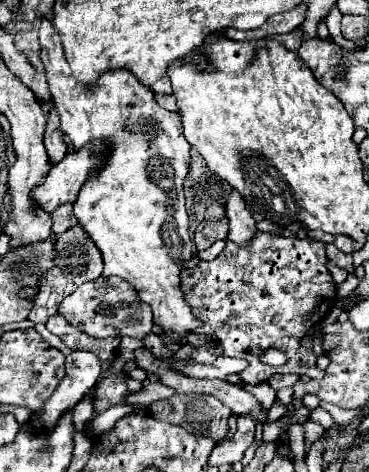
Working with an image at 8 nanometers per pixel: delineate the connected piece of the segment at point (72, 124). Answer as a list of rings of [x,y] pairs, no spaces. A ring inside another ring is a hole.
[[[47,20],[41,22],[39,40],[43,48],[41,62],[45,66],[51,98],[61,116],[61,130],[69,136],[73,150],[87,146],[91,140],[101,140],[107,148],[105,156],[93,152],[93,158],[99,164],[91,170],[77,202],[73,204],[77,224],[87,232],[87,236],[91,236],[103,256],[103,278],[119,276],[127,280],[137,290],[139,298],[151,306],[153,322],[163,330],[163,336],[175,344],[183,342],[191,332],[201,328],[201,322],[191,314],[191,306],[187,304],[181,290],[181,270],[193,256],[193,242],[189,238],[189,218],[183,196],[183,180],[189,172],[189,144],[183,136],[181,116],[177,112],[161,108],[155,100],[155,94],[147,86],[139,84],[139,80],[135,80],[135,76],[131,76],[131,72],[127,70],[105,72],[99,80],[97,90],[81,86],[73,78],[71,68],[65,60],[59,34]]]

